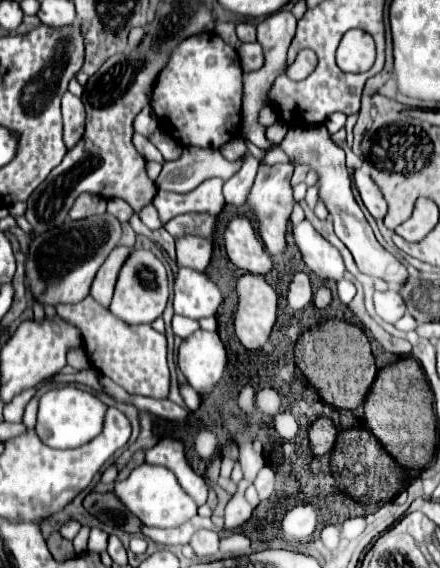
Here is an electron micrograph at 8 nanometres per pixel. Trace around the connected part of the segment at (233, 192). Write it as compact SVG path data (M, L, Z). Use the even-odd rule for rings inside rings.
M248 152L242 158L240 170L232 178L228 178L224 182L224 198L226 198L226 204L242 206L246 202L246 194L248 194L252 182L254 182L256 170L258 170L258 160Z

